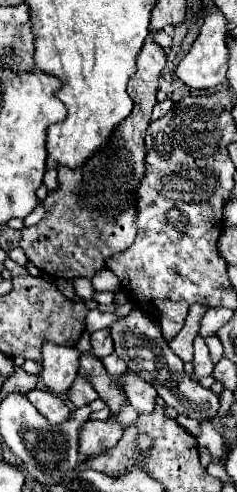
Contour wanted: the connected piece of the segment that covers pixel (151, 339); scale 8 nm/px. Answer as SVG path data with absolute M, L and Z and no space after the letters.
M133 309L127 317L121 317L111 325L111 337L115 341L115 353L127 363L127 367L141 375L147 383L155 385L157 393L163 397L163 401L173 407L177 413L183 413L191 419L205 421L213 419L219 411L219 395L215 395L211 389L205 389L199 385L199 381L191 379L183 371L183 361L169 349L167 341L163 339L159 331L159 323L151 319L151 315Z

